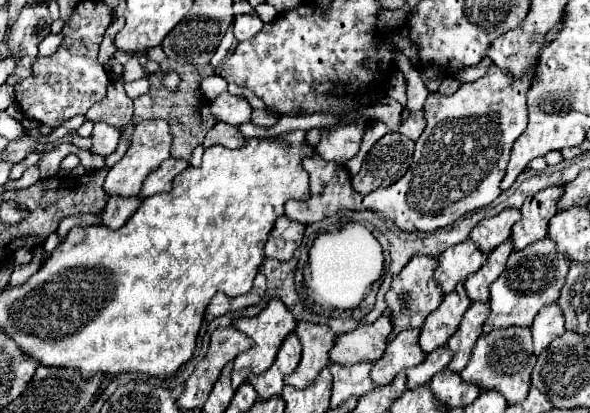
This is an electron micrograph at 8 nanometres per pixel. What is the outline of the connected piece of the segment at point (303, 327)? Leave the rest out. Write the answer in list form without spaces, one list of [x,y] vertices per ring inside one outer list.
[[[300,321],[294,333],[302,345],[302,359],[296,371],[284,377],[284,385],[304,389],[310,387],[316,375],[328,365],[328,351],[334,345],[336,337],[326,325],[314,325],[306,321]]]

